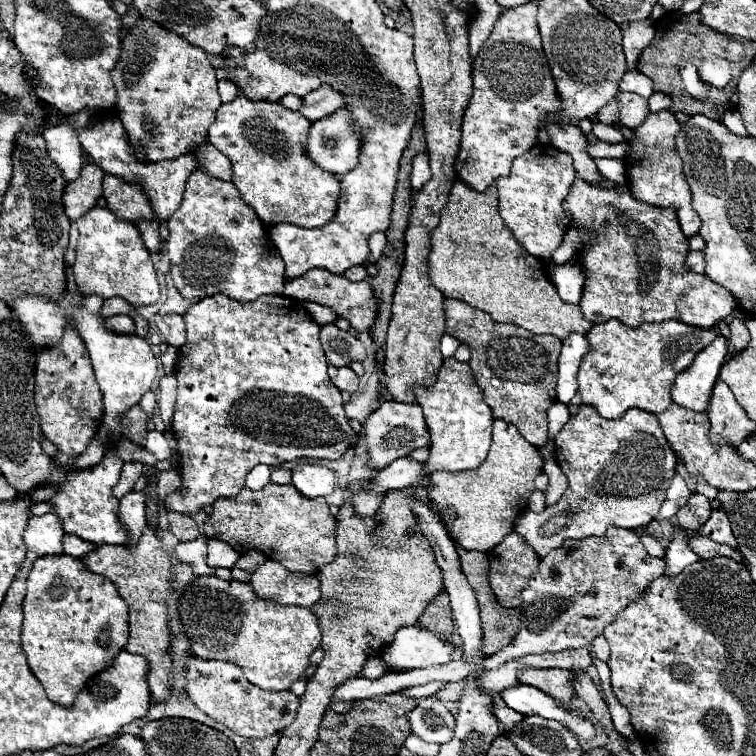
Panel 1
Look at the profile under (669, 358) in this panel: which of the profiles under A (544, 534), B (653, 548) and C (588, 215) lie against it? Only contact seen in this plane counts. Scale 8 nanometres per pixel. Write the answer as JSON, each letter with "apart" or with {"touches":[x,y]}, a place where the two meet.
{"A":{"touches":[622,415]},"B":"apart","C":{"touches":[653,322]}}

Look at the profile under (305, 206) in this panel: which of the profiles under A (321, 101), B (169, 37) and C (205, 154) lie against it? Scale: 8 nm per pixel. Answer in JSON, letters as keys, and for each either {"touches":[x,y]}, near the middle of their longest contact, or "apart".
{"A":{"touches":[304,117]},"B":{"touches":[213,121]},"C":{"touches":[223,155]}}

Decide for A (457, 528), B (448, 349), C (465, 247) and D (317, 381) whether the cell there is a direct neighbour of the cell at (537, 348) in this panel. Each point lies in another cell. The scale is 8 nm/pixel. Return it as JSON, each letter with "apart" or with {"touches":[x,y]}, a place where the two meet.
{"A":{"touches":[517,431]},"B":{"touches":[454,337]},"C":{"touches":[503,322]},"D":"apart"}

